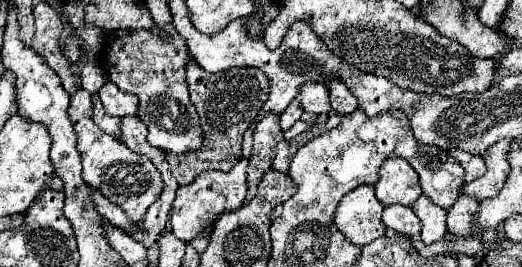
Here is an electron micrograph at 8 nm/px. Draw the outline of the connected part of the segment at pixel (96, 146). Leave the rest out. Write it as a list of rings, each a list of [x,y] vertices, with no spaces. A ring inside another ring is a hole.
[[[79,89],[71,97],[69,105],[69,119],[75,127],[77,133],[77,151],[81,153],[81,165],[83,165],[83,179],[85,183],[97,187],[109,201],[117,203],[125,215],[139,225],[147,213],[147,209],[159,199],[163,191],[163,181],[155,165],[143,157],[127,149],[127,145],[119,143],[115,137],[103,133],[91,119],[93,113],[93,103],[91,103],[91,93]]]

